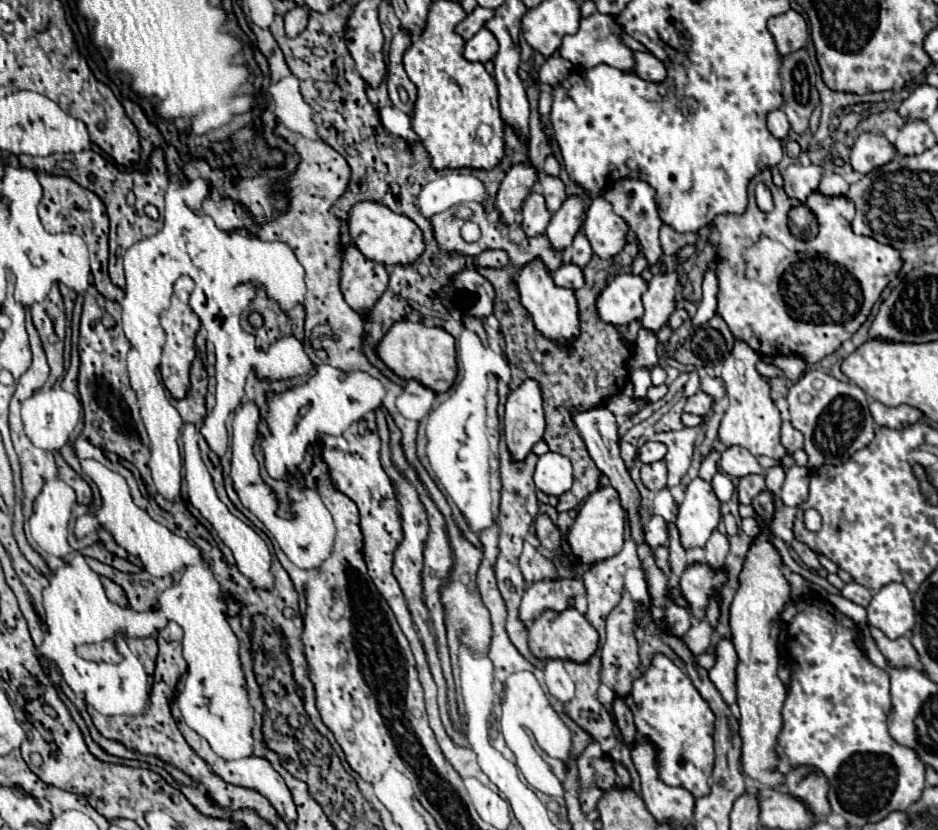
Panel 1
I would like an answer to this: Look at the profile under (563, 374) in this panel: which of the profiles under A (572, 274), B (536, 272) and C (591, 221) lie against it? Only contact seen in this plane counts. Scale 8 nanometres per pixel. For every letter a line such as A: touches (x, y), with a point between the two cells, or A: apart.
A: touches (584, 279)
B: touches (533, 321)
C: touches (601, 257)

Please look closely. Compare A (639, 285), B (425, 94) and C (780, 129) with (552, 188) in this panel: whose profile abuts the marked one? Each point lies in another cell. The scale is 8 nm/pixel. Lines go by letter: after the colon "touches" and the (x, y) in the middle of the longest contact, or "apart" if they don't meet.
A: apart
B: apart
C: apart

